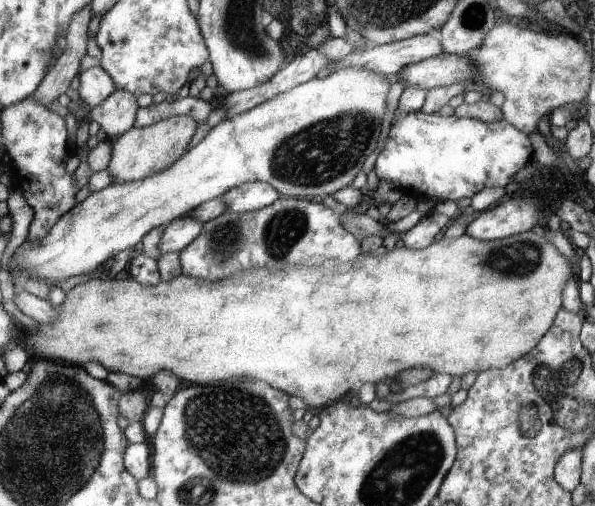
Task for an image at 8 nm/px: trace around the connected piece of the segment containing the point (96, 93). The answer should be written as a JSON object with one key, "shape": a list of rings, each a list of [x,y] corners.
{"shape":[[[100,66],[88,68],[86,71],[80,72],[79,95],[81,99],[92,107],[101,104],[117,86],[113,77]]]}

